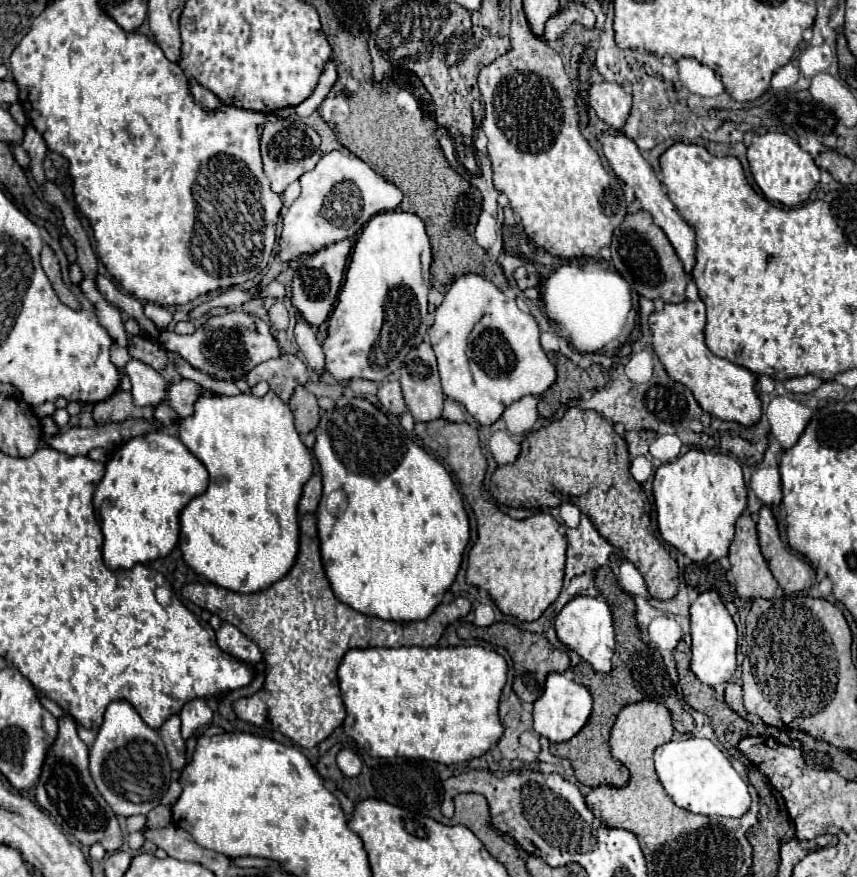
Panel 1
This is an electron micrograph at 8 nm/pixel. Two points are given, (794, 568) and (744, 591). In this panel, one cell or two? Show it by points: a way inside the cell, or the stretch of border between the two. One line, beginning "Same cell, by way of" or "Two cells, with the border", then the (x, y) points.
Two cells, with the border (756, 518), (758, 540), (763, 557), (767, 560), (769, 569), (777, 580), (780, 589)

